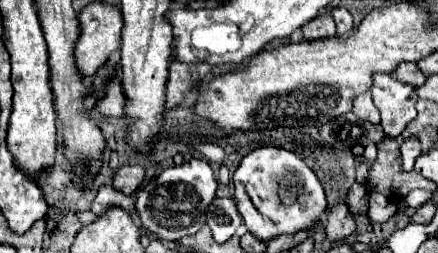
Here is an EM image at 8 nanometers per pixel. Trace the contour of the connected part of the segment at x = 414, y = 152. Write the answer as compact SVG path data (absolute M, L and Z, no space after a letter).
M412 137L406 139L402 143L400 151L402 151L402 167L404 167L404 171L408 171L410 169L408 163L414 163L414 157L420 155L420 143L418 143L418 139L412 139Z

